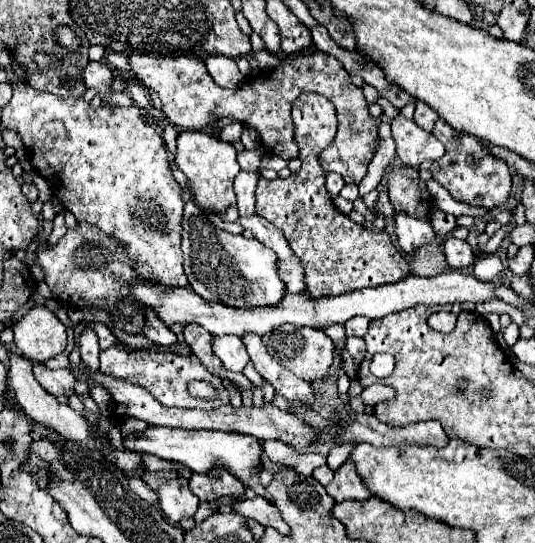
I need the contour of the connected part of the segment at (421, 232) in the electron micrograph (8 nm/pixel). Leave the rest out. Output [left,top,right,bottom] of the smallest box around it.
[395,211,435,253]

